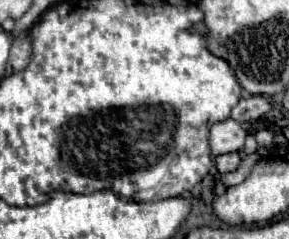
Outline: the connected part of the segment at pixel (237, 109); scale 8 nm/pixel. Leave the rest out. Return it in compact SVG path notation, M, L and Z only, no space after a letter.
M249 95L249 97L241 97L239 103L233 107L231 117L239 123L243 121L257 121L261 117L265 117L271 111L271 103L267 97L263 95Z

